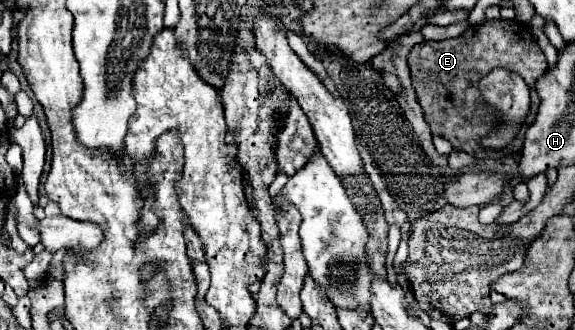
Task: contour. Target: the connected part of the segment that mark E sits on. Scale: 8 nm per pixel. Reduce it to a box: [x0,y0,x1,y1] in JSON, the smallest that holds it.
[409,21,547,159]

